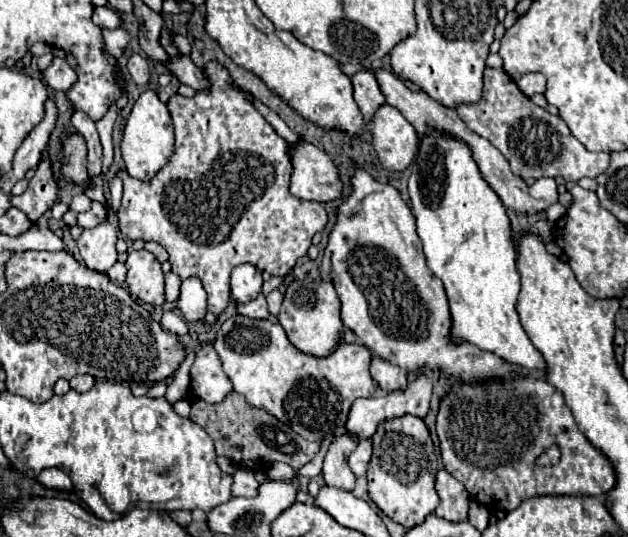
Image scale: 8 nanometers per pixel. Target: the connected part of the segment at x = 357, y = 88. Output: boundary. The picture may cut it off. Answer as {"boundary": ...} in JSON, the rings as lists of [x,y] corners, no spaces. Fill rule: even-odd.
{"boundary":[[[364,68],[364,70],[356,72],[350,80],[352,80],[352,86],[354,86],[354,100],[360,106],[366,122],[370,122],[376,108],[380,108],[384,104],[384,96],[380,92],[376,74],[374,74],[374,70]]]}

